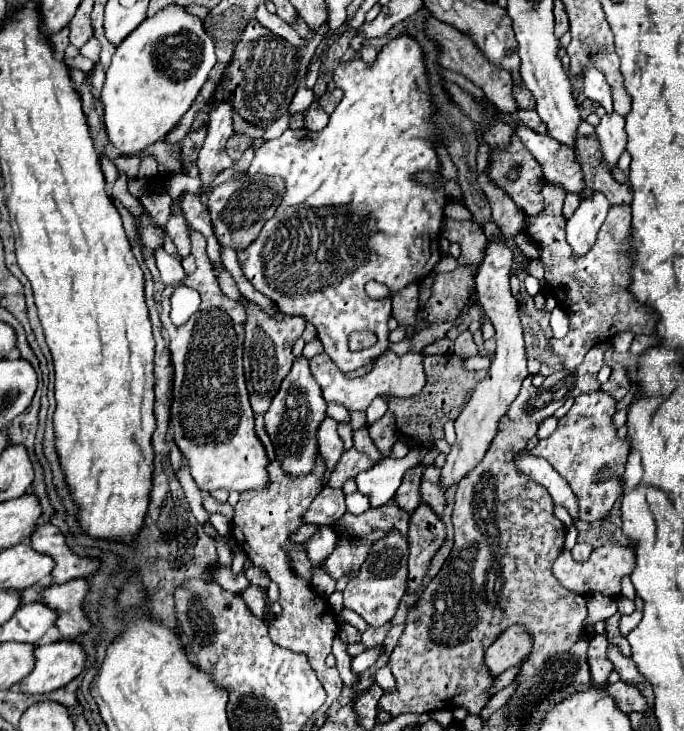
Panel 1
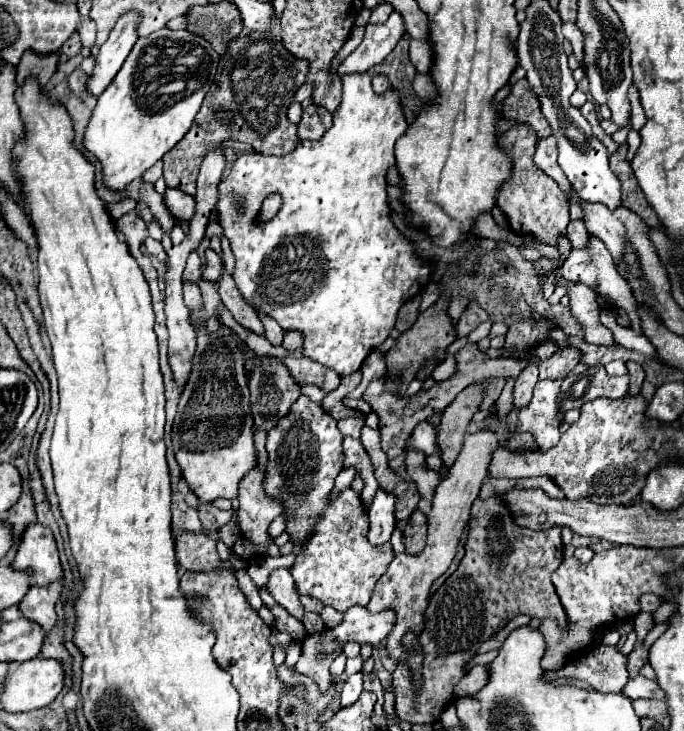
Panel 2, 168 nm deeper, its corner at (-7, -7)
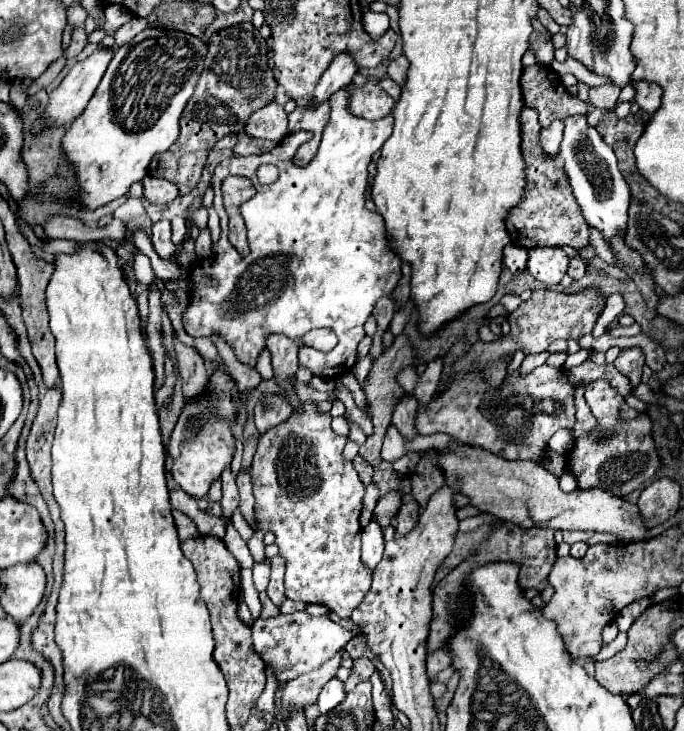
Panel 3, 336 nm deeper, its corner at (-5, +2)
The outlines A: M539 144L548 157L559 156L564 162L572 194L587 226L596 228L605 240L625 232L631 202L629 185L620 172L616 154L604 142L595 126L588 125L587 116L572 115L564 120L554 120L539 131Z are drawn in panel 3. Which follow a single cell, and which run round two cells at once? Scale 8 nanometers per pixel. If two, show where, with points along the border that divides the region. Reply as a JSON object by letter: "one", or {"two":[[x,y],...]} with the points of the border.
{"A":{"two":[[563,120],[562,138],[558,147],[559,155]]}}

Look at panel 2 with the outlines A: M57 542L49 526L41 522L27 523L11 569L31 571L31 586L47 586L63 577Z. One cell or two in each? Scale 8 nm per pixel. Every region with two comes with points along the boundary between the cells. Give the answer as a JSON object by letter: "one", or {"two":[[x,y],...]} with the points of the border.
{"A":"one"}

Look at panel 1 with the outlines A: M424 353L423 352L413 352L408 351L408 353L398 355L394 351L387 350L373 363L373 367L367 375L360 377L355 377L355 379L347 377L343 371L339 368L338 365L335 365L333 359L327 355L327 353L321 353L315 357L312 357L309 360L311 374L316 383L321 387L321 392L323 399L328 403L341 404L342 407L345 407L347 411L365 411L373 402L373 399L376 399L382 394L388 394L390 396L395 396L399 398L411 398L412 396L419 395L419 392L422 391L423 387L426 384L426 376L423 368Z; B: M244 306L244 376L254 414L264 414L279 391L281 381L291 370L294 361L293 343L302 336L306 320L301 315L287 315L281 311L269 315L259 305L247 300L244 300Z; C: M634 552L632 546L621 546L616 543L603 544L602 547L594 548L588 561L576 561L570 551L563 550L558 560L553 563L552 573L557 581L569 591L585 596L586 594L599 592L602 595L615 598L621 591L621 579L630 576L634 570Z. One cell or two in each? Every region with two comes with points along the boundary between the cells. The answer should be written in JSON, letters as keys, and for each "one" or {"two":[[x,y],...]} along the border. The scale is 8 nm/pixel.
{"A":"one","B":"one","C":"one"}

